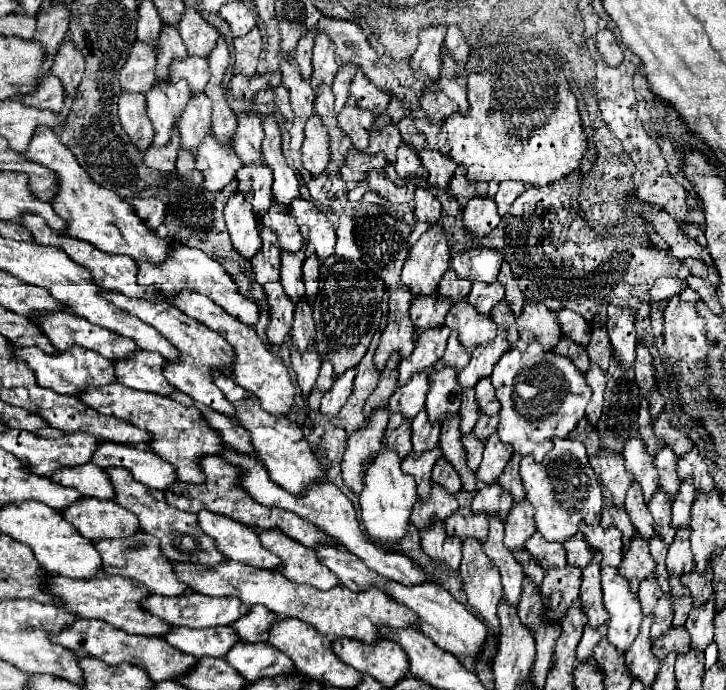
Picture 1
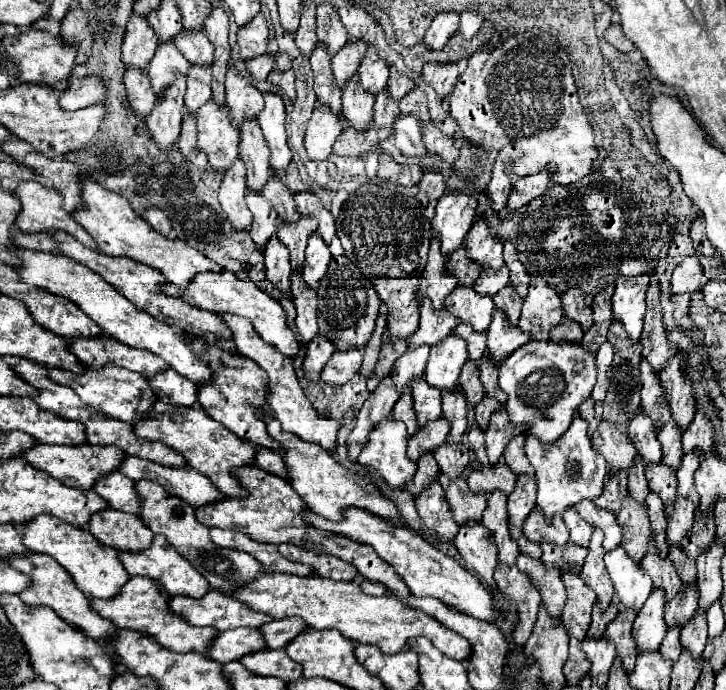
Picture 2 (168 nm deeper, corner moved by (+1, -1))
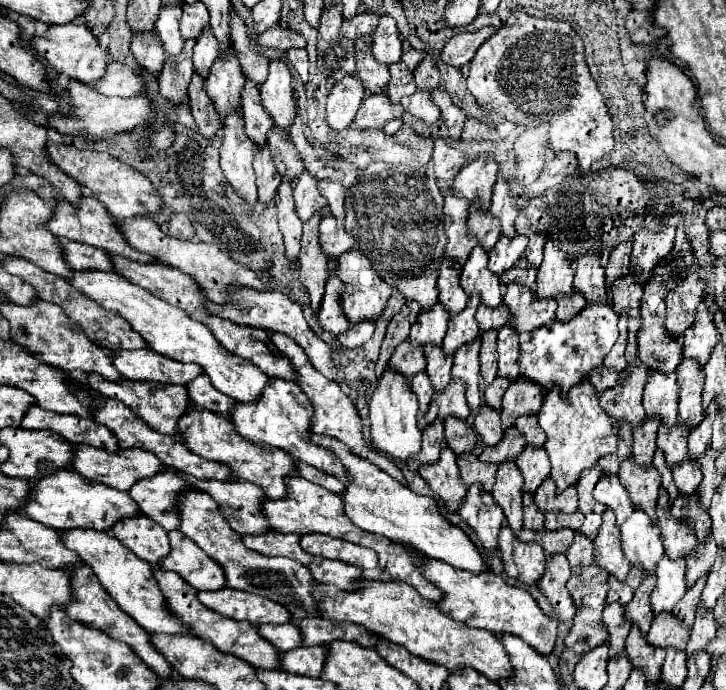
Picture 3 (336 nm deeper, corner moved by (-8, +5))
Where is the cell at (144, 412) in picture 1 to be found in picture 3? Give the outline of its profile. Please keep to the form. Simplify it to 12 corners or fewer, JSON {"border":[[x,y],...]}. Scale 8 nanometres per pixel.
{"border":[[193,404],[177,436],[269,498],[285,496],[295,460],[247,442],[227,416]]}

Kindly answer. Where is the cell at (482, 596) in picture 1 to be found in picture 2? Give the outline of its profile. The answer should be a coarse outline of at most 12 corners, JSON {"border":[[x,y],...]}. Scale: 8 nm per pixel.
{"border":[[472,520],[454,546],[466,566],[492,578],[498,564],[492,532]]}

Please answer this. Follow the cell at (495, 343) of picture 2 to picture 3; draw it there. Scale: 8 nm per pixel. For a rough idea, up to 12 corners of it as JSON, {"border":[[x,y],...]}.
{"border":[[511,284],[503,304],[517,334],[555,320],[555,300]]}

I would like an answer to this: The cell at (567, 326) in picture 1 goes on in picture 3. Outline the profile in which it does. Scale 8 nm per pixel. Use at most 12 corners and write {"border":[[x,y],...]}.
{"border":[[599,254],[577,258],[575,290],[587,302],[605,302]]}

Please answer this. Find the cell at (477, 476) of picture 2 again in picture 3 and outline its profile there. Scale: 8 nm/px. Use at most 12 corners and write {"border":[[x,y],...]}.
{"border":[[513,428],[505,430],[497,446],[485,448],[479,458],[505,464],[519,458],[525,438]]}

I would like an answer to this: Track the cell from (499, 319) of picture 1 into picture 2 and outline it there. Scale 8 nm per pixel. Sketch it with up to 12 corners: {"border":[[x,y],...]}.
{"border":[[510,284],[494,300],[512,324],[518,324],[522,298]]}

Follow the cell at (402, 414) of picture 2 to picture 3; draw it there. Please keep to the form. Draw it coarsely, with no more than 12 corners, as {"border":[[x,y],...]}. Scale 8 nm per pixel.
{"border":[[425,372],[411,380],[411,390],[425,414],[433,398],[433,386]]}

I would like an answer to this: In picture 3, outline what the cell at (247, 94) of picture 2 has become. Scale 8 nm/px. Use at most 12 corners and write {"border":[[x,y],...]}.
{"border":[[231,10],[231,44],[245,78],[259,88],[269,60],[257,54],[243,18]]}

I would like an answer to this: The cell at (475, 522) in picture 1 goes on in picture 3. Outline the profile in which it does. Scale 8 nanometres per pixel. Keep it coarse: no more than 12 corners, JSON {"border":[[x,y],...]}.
{"border":[[473,452],[461,454],[457,466],[465,486],[481,484],[491,492],[495,464],[479,462]]}

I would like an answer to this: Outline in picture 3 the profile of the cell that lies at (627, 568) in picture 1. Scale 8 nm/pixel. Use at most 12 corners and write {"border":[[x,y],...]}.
{"border":[[629,458],[619,480],[633,506],[655,520],[661,488],[659,472]]}

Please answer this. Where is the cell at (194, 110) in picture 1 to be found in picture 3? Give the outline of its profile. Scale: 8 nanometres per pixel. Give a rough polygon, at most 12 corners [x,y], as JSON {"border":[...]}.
{"border":[[211,28],[197,38],[193,64],[195,72],[207,74],[219,58],[219,42]]}

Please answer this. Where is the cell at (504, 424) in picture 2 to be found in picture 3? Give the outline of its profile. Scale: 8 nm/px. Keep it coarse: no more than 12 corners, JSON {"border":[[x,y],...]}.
{"border":[[517,378],[503,394],[501,428],[519,416],[533,416],[543,390],[527,378]]}

